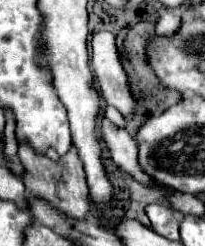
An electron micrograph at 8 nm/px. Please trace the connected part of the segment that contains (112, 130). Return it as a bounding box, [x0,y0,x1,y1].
[100,117,154,185]

